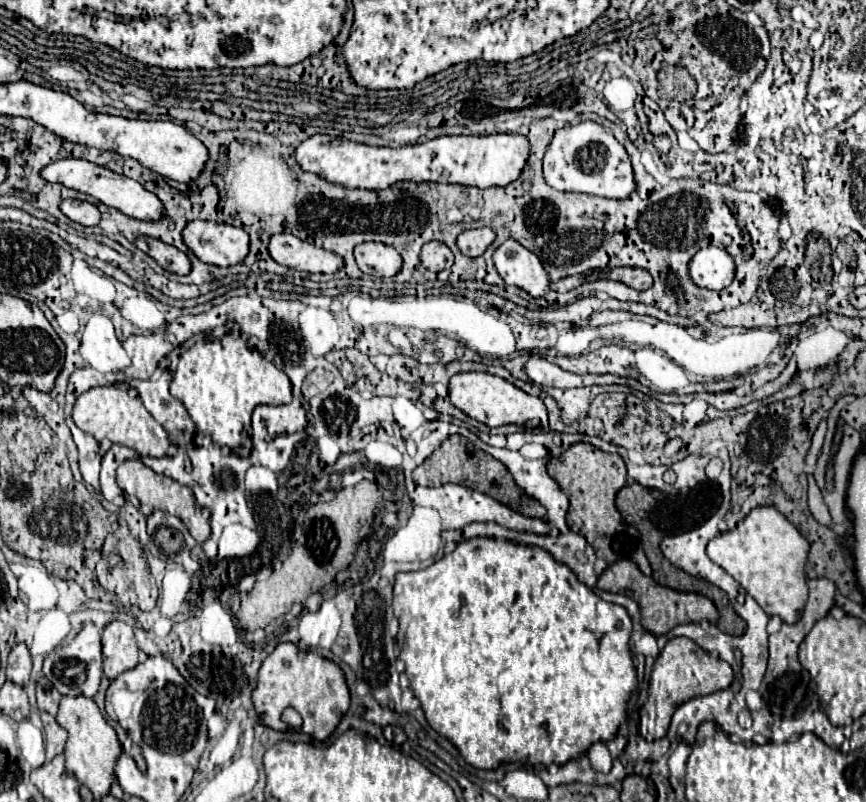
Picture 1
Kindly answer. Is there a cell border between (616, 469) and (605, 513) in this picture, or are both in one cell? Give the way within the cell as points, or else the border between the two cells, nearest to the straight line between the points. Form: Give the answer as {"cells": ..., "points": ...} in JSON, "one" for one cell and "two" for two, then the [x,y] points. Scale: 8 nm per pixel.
{"cells":"one","points":[[609,489]]}

